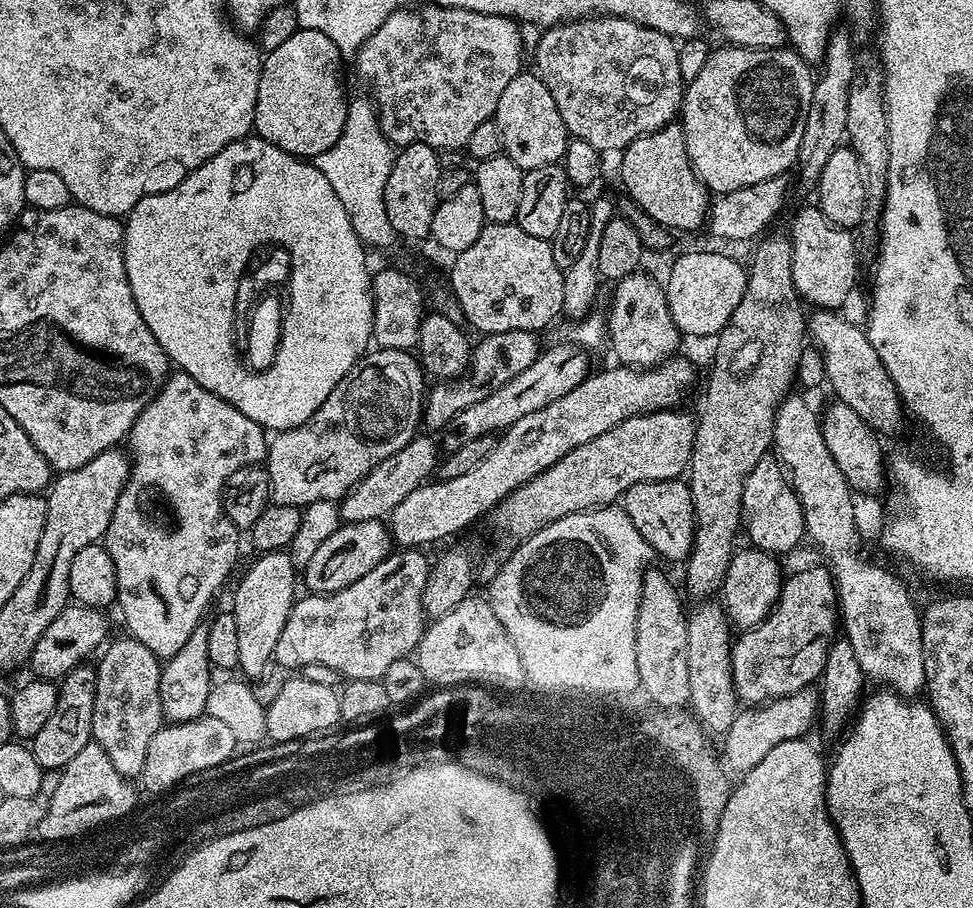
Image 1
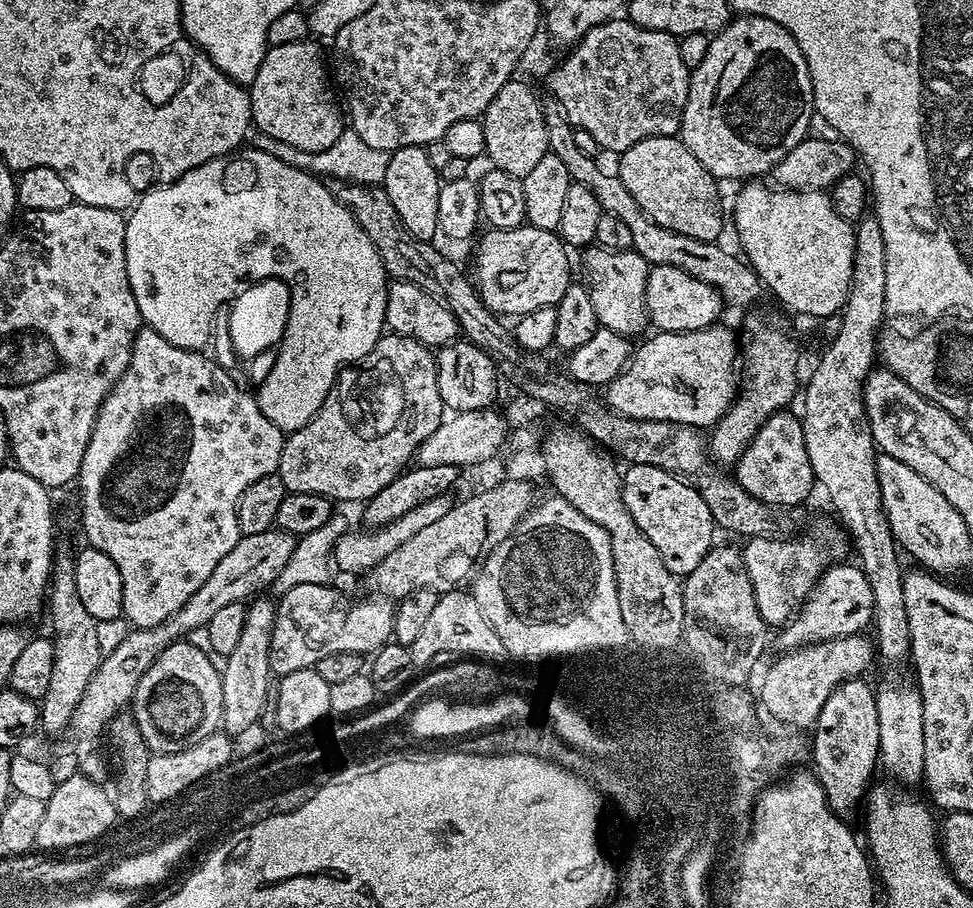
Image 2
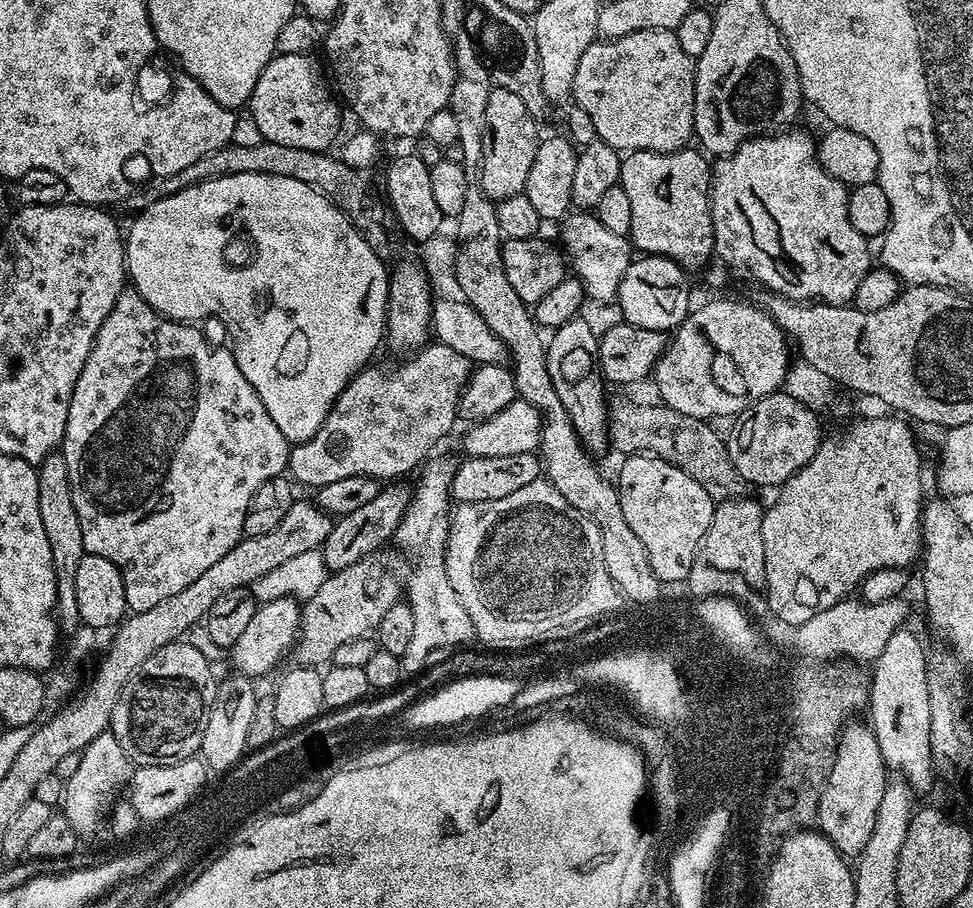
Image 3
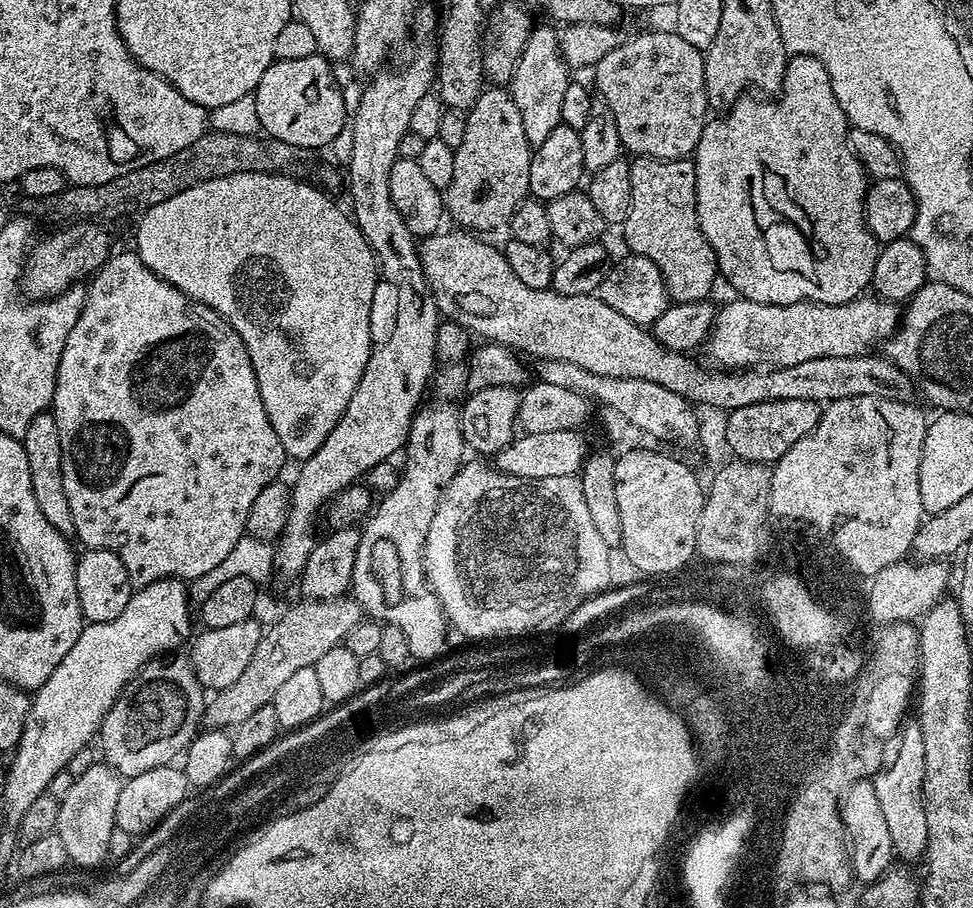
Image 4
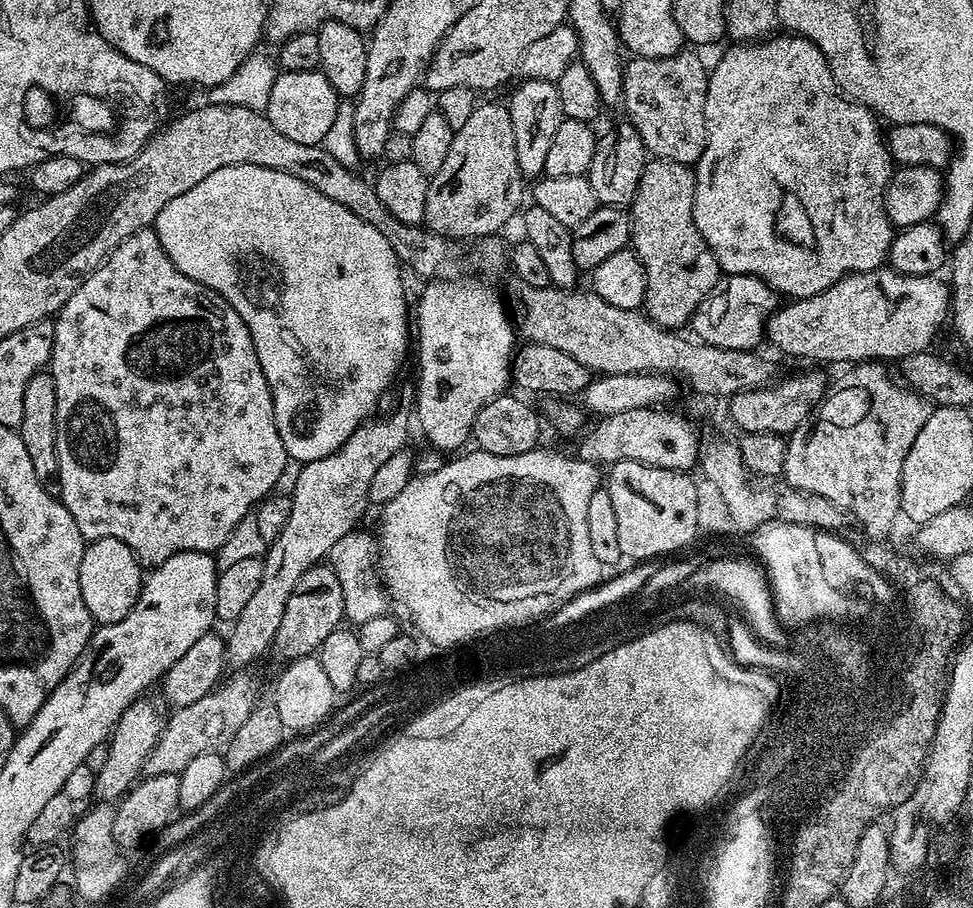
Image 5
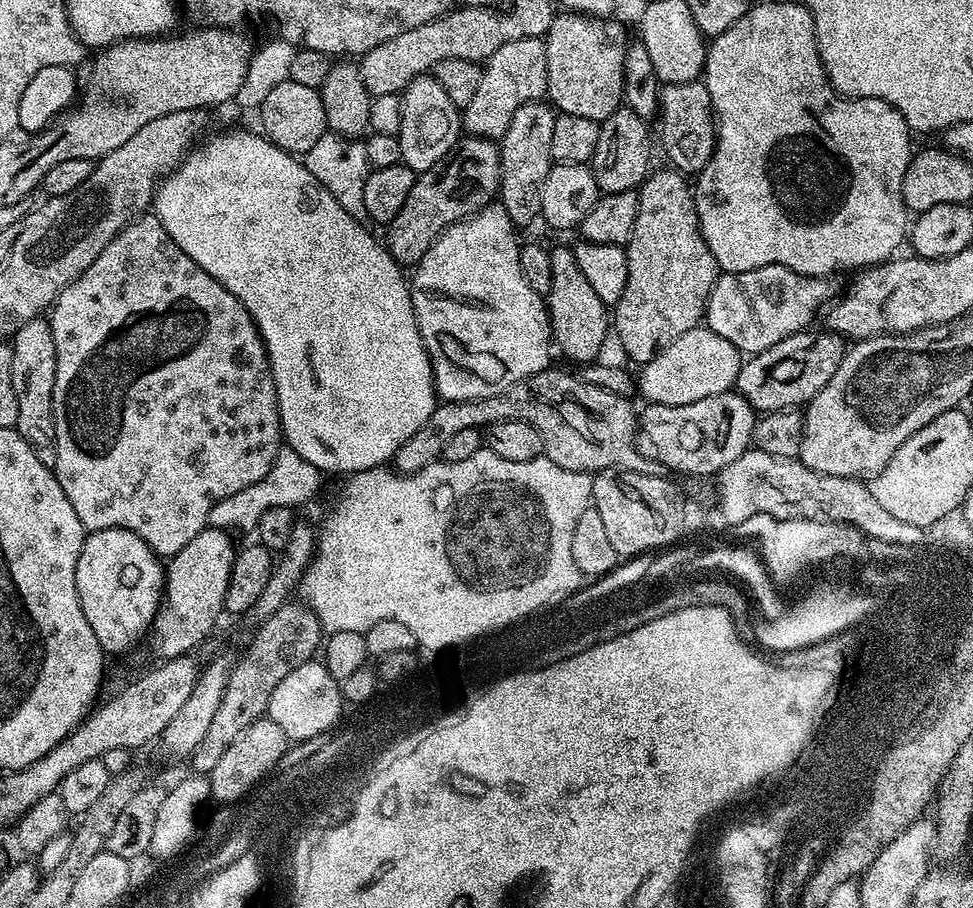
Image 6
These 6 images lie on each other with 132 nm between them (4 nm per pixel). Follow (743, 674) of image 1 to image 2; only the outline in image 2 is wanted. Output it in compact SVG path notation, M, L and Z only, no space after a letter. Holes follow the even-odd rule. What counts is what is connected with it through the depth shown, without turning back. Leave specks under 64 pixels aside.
M838 562L830 568L825 568L820 581L812 587L812 593L800 605L799 612L779 629L781 649L804 648L808 644L817 644L827 640L837 640L854 636L865 631L864 627L872 624L874 614L874 590L870 590L870 582L866 574L855 563Z

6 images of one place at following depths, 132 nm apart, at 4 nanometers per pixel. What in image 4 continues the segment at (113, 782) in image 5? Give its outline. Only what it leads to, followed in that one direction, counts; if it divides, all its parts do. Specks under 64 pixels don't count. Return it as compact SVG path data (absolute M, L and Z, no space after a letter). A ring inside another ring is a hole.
M174 657L157 658L145 664L100 726L98 742L102 744L103 761L123 779L173 763L198 734L208 701L206 690L198 682L191 661Z

